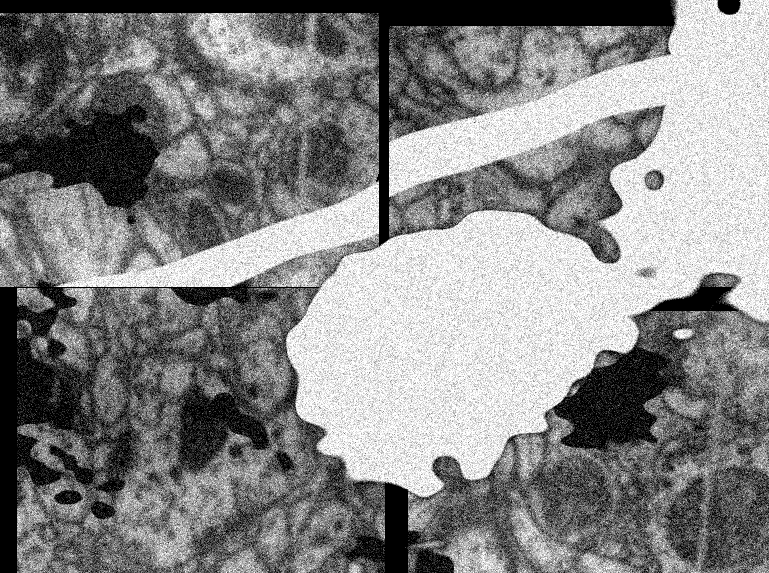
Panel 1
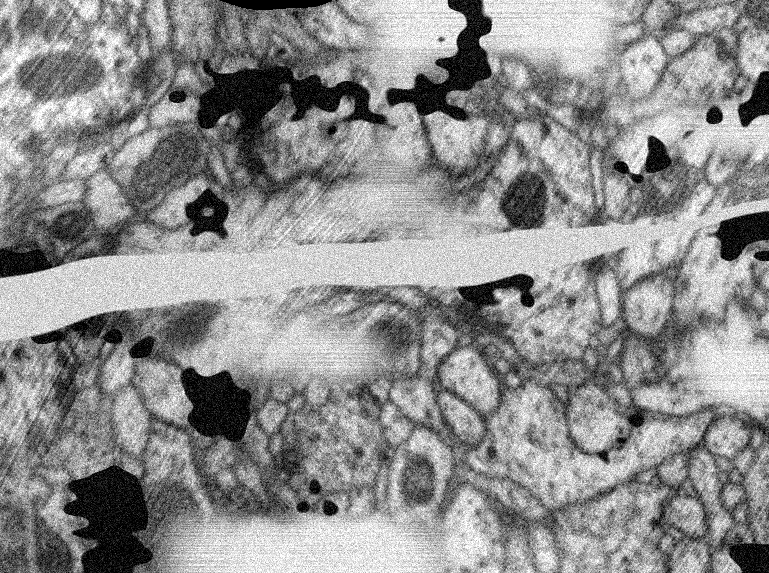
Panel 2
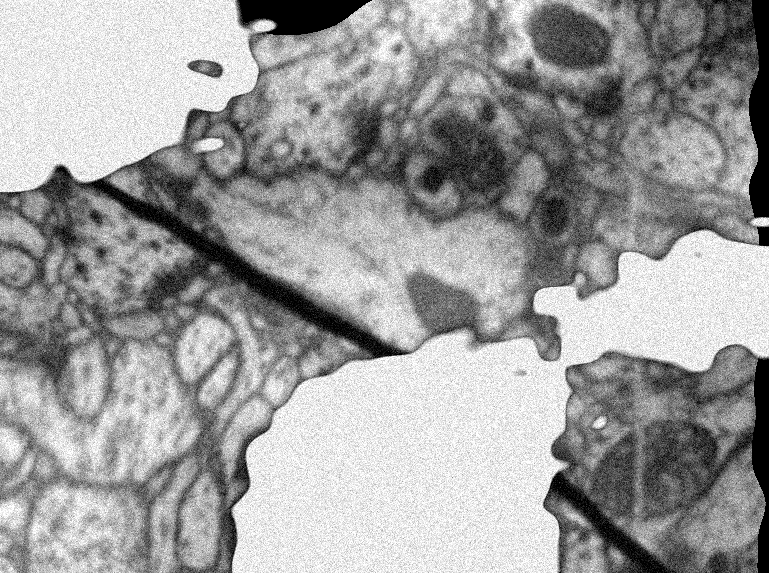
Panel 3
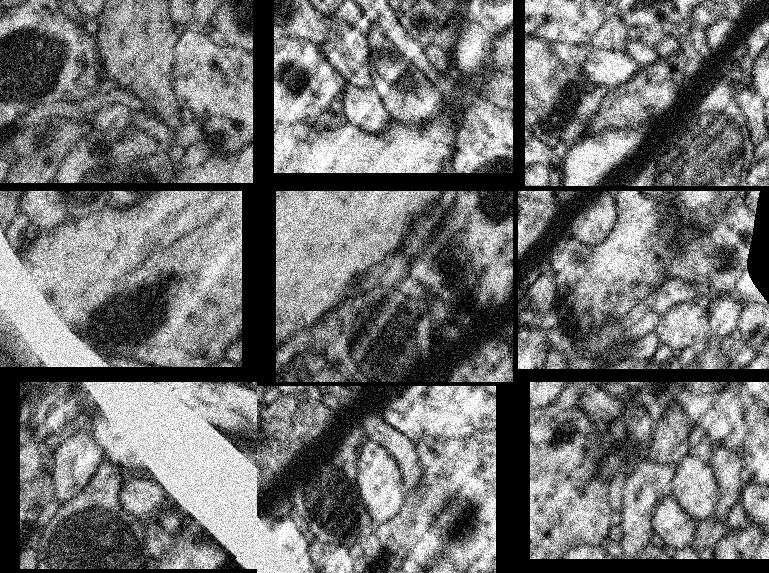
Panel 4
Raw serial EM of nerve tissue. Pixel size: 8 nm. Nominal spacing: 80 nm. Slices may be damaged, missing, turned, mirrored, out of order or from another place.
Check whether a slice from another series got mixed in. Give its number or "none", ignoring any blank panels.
none

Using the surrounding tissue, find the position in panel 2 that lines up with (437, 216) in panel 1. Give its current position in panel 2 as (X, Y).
(672, 554)

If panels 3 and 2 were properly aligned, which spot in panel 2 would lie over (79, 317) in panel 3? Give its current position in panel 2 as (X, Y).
(593, 372)

